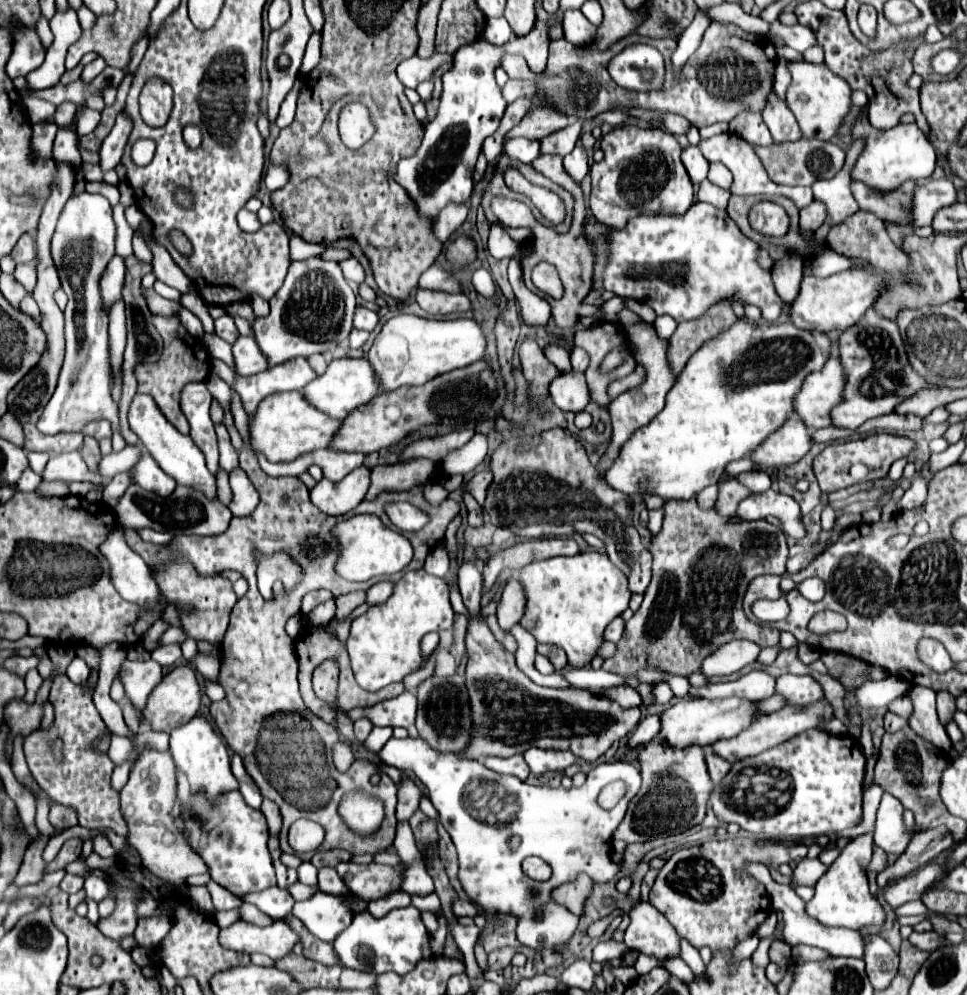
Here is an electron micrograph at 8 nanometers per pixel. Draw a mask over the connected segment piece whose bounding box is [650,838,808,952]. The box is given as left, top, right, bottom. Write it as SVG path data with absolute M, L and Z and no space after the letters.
M734 838L734 840L712 840L702 846L692 846L684 850L676 850L672 858L658 872L658 878L650 892L650 904L666 916L666 920L674 926L674 930L686 938L694 948L708 946L712 952L716 950L732 950L740 940L754 934L756 928L770 914L770 898L762 882L752 878L746 870L746 862L762 862L768 868L780 868L782 864L790 864L792 860L806 858L808 846L784 846L782 842L764 842L760 844L754 838Z

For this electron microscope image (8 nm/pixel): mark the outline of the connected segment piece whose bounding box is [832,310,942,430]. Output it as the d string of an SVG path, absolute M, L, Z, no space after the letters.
M868 310L864 318L848 328L840 336L840 360L848 378L848 386L844 392L844 402L832 410L832 424L838 428L856 430L866 420L896 412L896 406L904 402L904 398L912 398L920 390L942 388L936 384L928 384L908 362L904 342L898 330L898 324Z

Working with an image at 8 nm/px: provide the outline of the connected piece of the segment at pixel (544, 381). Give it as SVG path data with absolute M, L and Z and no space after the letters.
M526 338L520 344L520 362L522 362L522 372L526 380L530 380L530 398L536 404L544 394L548 394L548 384L560 374L554 364L548 362L544 352L538 348L536 340Z

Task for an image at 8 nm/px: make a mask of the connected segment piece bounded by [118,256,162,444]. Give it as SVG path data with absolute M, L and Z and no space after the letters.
M136 256L132 258L126 258L126 280L124 280L124 290L122 290L122 298L126 302L126 318L128 318L128 342L126 342L126 352L124 352L124 386L122 386L122 400L120 400L120 432L124 436L124 440L128 444L138 444L140 440L136 438L136 434L128 428L128 420L126 420L126 412L128 412L128 400L132 400L132 394L136 394L136 378L134 378L134 368L142 362L156 362L162 354L162 338L160 334L156 332L154 324L152 324L152 314L146 306L146 302L142 300L142 294L140 294L140 280L146 272L150 272L152 268L142 264Z

